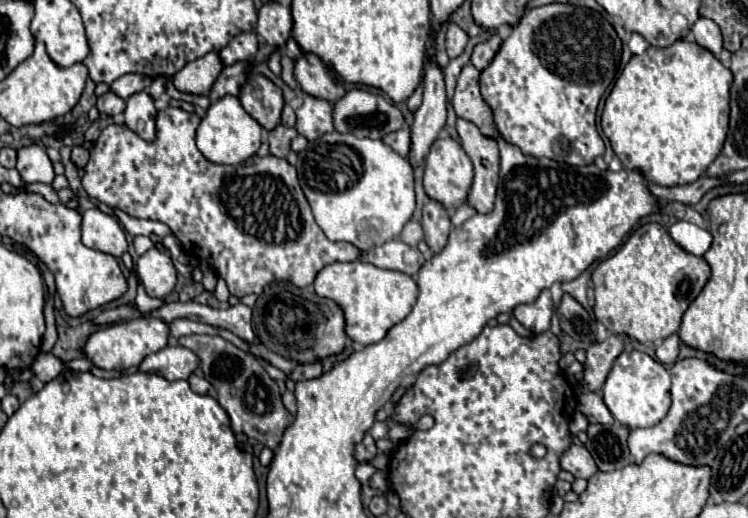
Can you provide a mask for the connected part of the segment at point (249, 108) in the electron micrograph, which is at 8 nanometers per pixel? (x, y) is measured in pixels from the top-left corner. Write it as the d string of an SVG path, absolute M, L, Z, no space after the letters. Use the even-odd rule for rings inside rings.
M251 73L249 81L239 93L245 111L259 121L267 131L273 131L281 123L283 95L281 89L259 73Z

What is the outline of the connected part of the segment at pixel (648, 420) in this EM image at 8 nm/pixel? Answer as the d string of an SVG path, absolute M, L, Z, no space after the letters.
M623 351L615 359L607 375L607 381L603 385L603 401L619 423L631 429L653 427L669 411L669 405L671 405L669 385L671 385L669 371L659 361L651 359L647 353L641 353L641 351Z

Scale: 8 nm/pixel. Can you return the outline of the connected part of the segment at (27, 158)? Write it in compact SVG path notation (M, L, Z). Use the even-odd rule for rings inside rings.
M29 145L17 151L17 171L21 173L25 183L45 183L51 185L55 173L53 163L45 149L39 145Z

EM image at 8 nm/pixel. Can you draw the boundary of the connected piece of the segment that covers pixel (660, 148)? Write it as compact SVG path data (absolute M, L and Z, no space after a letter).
M679 39L671 47L649 47L643 55L633 55L615 81L601 113L601 129L625 169L641 169L651 183L665 187L693 183L723 149L729 127L731 81L731 71L697 43Z

